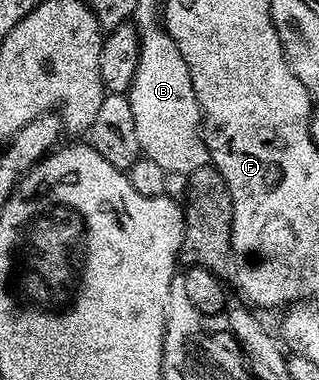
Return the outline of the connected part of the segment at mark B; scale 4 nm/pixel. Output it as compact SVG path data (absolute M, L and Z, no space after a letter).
M149 23L149 31L141 37L141 52L137 58L137 68L131 82L128 84L127 94L131 105L131 114L135 117L135 133L139 133L139 145L144 158L155 161L155 165L163 165L167 173L173 171L181 177L189 172L206 166L209 163L209 151L205 147L203 138L203 120L201 106L197 103L195 89L191 77L187 73L187 61L179 53L175 41L166 33L165 28L153 31L153 23Z

